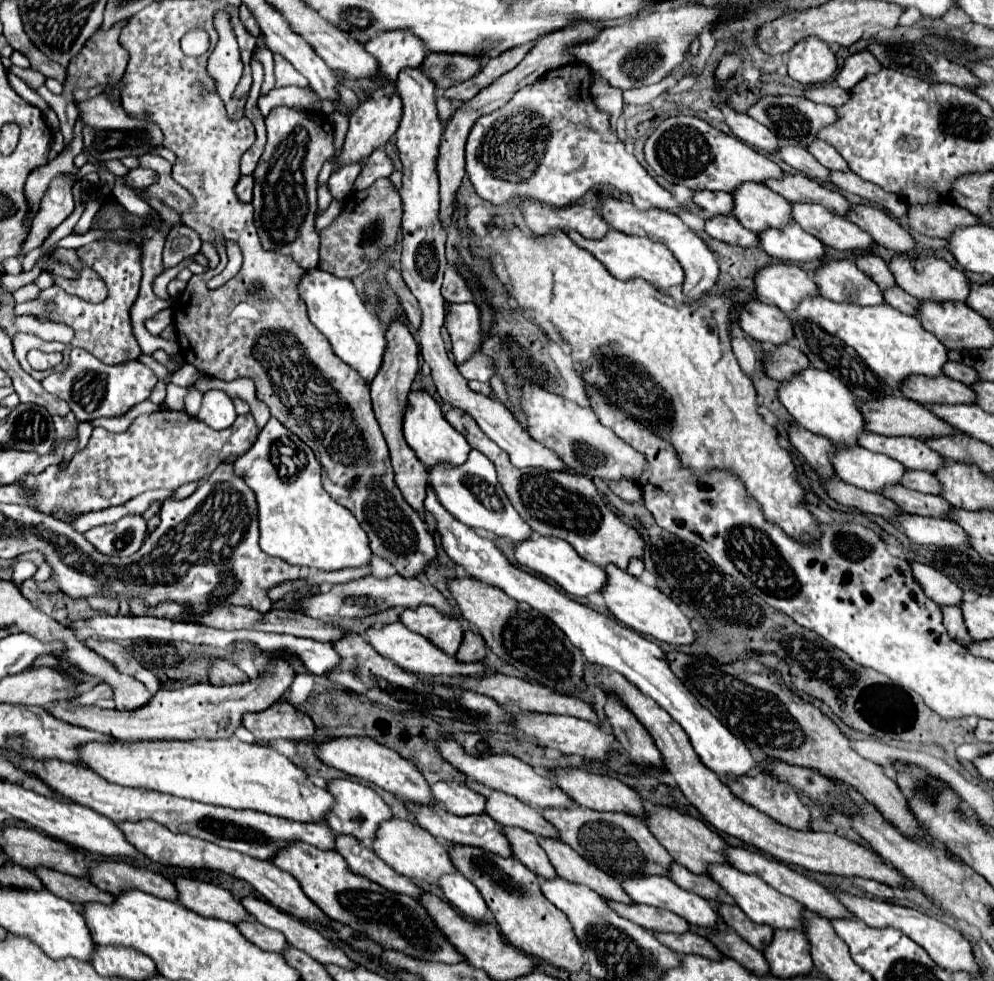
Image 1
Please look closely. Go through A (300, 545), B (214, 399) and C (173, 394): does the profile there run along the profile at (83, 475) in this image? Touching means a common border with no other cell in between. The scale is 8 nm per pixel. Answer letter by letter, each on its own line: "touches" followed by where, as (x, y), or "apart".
A: touches (251, 445)
B: touches (212, 427)
C: touches (176, 410)

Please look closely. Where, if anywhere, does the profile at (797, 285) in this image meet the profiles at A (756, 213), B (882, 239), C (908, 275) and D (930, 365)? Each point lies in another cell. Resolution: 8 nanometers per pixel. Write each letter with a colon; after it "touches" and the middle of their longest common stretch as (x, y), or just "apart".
A: apart
B: apart
C: apart
D: touches (802, 302)

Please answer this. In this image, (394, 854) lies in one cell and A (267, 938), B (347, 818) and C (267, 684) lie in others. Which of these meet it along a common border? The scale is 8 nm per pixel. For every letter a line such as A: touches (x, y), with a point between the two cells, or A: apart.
A: apart
B: touches (378, 828)
C: apart

